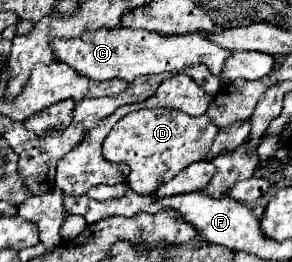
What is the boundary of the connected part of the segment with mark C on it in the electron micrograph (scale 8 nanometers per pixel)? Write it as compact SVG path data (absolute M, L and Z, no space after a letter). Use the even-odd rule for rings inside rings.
M95 29L85 31L81 37L73 39L53 39L51 41L53 55L59 63L67 63L79 75L89 79L107 81L107 79L125 79L133 81L137 75L163 73L163 71L179 71L189 63L205 63L213 75L221 77L221 69L229 51L209 43L209 39L201 33L195 35L157 35L153 31L143 29Z

